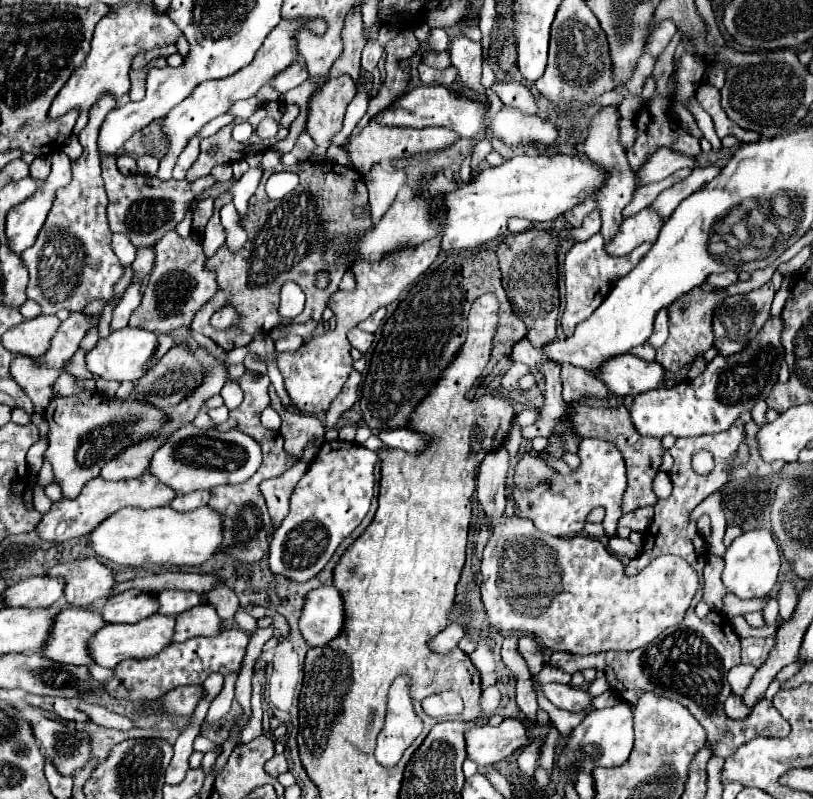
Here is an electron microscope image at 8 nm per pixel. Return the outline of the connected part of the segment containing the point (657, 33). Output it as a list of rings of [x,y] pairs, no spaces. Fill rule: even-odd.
[[[663,19],[657,29],[651,29],[651,35],[649,35],[649,41],[647,41],[647,51],[651,51],[655,57],[659,57],[663,53],[663,49],[667,47],[667,43],[671,41],[675,31],[677,31],[677,27],[673,25],[673,21]]]

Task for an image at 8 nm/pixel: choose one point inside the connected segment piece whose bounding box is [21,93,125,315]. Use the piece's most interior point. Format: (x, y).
(71, 263)

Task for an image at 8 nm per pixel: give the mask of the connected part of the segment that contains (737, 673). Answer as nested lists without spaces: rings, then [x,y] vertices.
[[[737,665],[737,667],[733,667],[731,671],[729,671],[729,685],[731,685],[731,691],[735,693],[735,695],[739,695],[739,697],[743,697],[745,695],[745,691],[747,691],[747,687],[749,687],[749,683],[751,683],[751,679],[753,679],[753,675],[755,675],[755,667],[753,665]]]

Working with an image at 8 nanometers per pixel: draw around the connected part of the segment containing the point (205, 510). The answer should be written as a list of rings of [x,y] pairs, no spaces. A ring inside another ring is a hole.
[[[125,507],[105,519],[91,535],[93,549],[99,557],[127,567],[141,567],[143,563],[153,565],[191,565],[199,567],[217,555],[223,543],[223,513],[213,507],[199,507],[193,511],[175,511],[171,507],[137,509]]]

